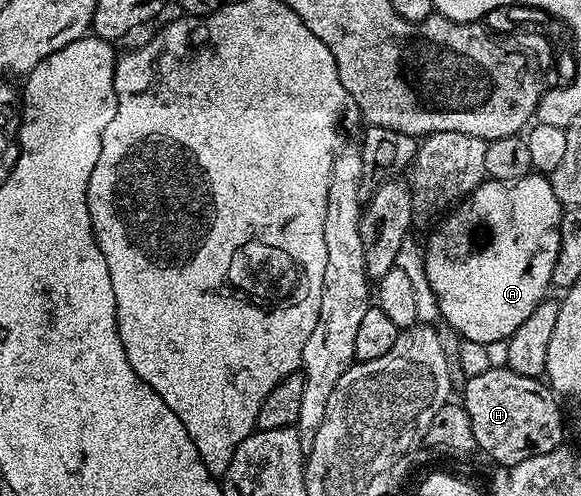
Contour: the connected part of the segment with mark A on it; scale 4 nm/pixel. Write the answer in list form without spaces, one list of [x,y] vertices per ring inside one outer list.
[[[531,174],[519,180],[487,179],[484,186],[477,188],[461,205],[462,216],[470,228],[458,228],[457,218],[450,214],[431,234],[430,241],[425,241],[427,278],[438,303],[439,314],[446,322],[445,327],[463,341],[501,345],[509,340],[520,322],[536,310],[539,302],[547,299],[549,292],[546,291],[551,291],[560,250],[558,223],[562,221],[564,211],[562,203],[553,194],[549,179],[542,174]]]

